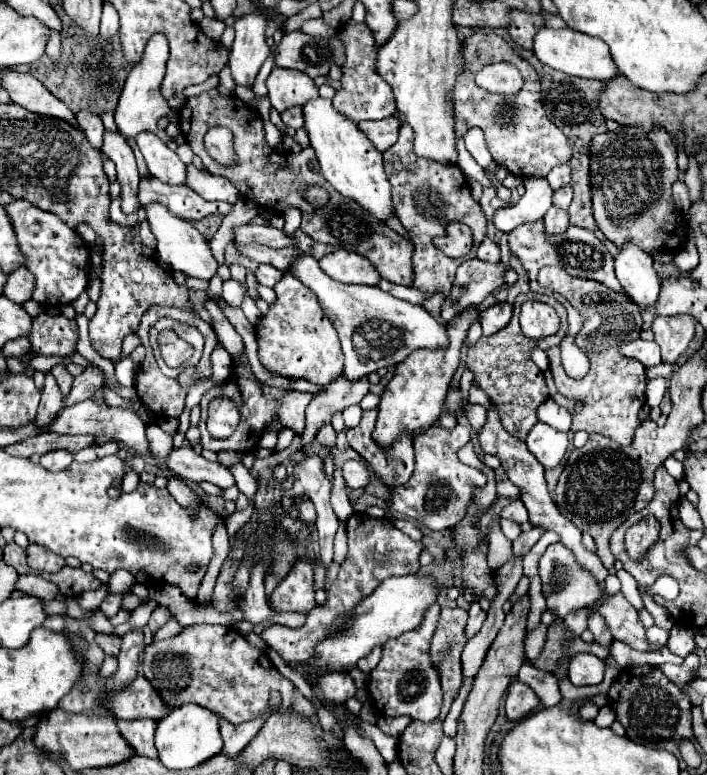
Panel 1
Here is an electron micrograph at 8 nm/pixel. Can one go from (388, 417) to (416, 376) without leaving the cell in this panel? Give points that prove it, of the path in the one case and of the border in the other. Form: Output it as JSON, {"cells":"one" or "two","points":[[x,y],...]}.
{"cells":"one","points":[[403,396]]}

